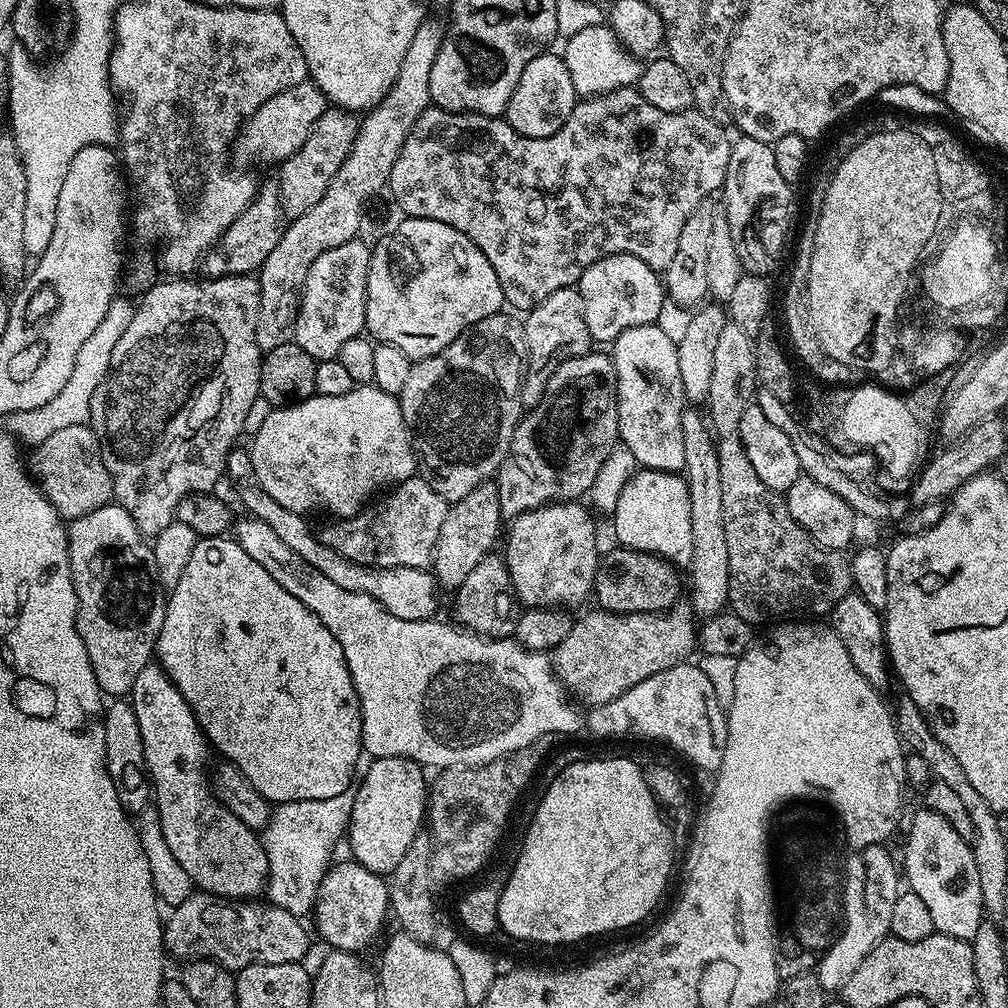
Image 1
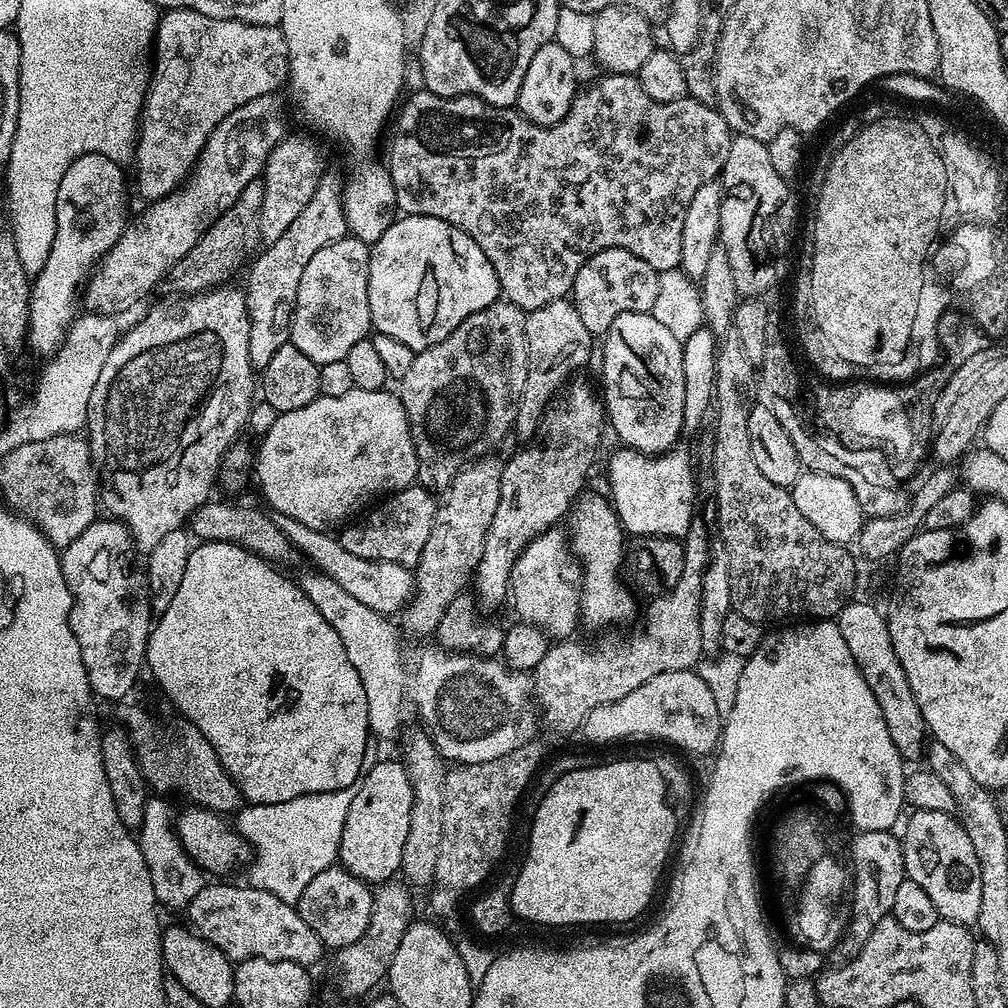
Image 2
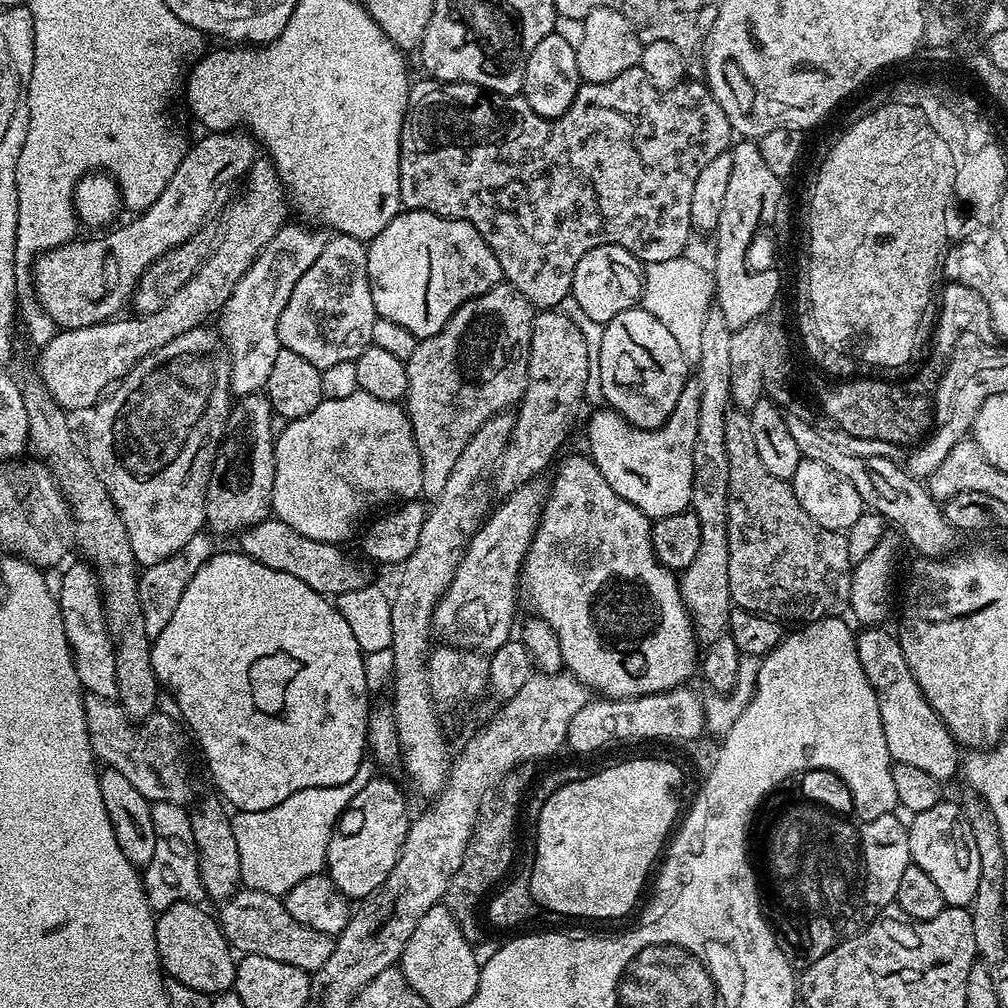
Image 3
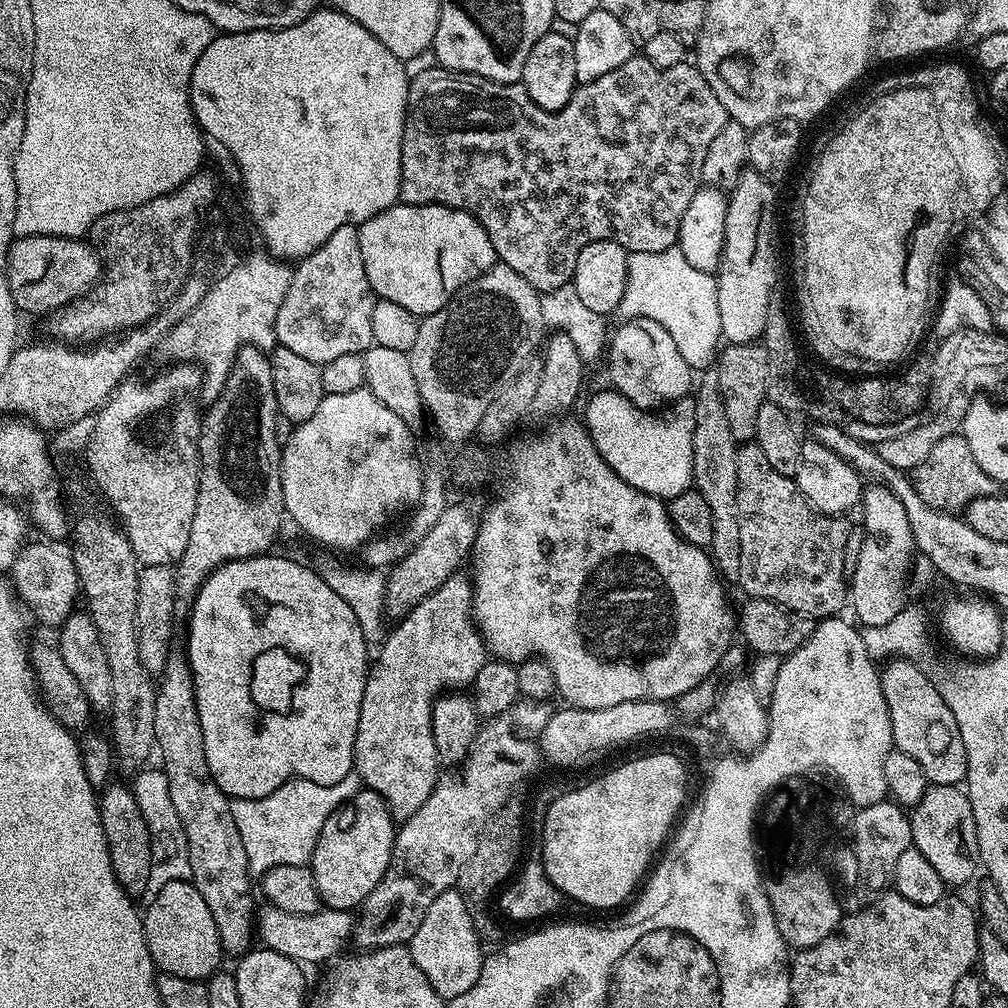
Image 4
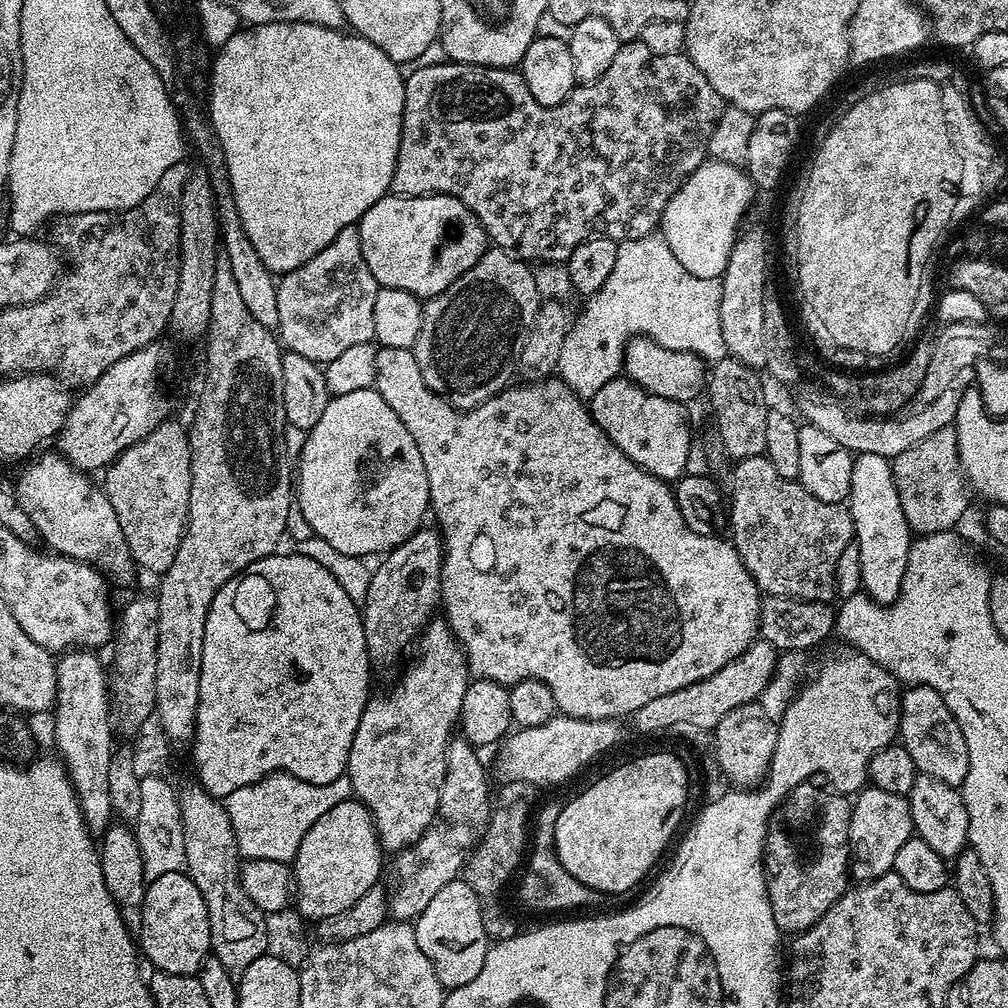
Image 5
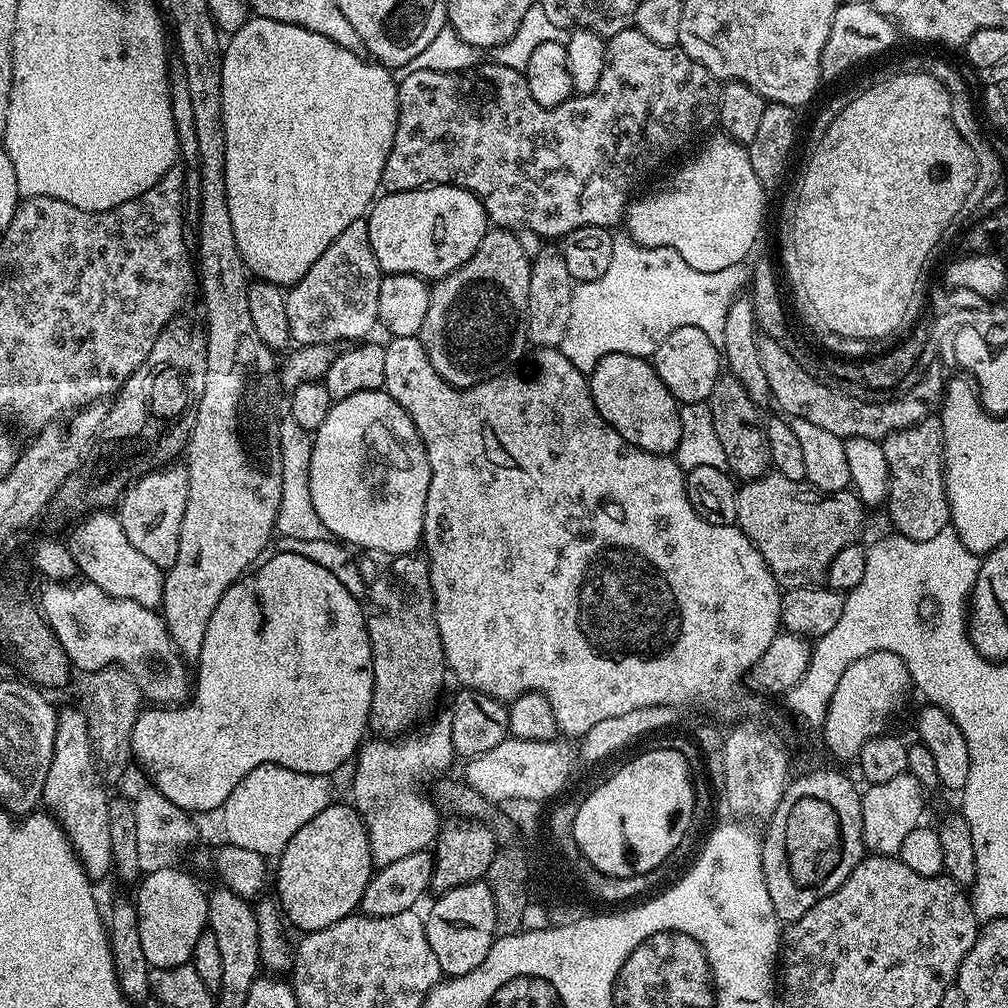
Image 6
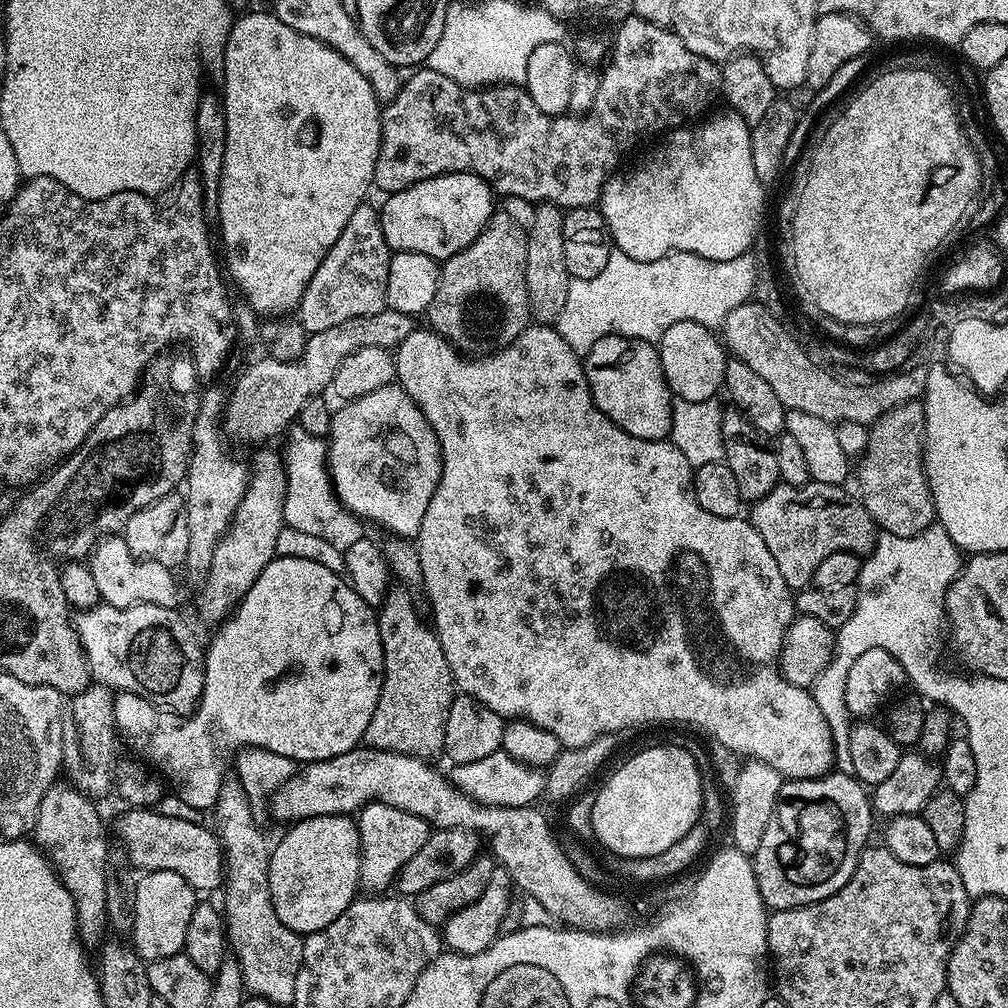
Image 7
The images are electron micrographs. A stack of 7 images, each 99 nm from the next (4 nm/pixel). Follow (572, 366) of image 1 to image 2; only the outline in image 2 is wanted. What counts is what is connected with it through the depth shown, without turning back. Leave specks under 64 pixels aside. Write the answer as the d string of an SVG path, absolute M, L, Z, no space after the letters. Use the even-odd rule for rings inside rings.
M580 378L569 379L554 403L545 410L536 435L525 443L528 445L503 461L501 497L474 573L474 592L485 609L496 608L503 600L505 603L509 599L508 583L514 562L524 547L535 536L557 527L571 513L572 505L585 491L588 471L600 448L600 435L604 428L606 432L606 409L601 397L592 393L591 386L584 380L576 379Z

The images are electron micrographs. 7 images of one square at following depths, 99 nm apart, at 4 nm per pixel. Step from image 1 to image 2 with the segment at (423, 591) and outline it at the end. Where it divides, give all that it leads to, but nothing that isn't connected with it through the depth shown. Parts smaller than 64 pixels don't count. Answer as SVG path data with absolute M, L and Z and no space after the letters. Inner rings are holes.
M281 512L275 513L274 519L278 529L292 544L293 549L299 555L301 552L306 559L310 560L315 571L321 572L324 576L334 578L334 582L338 582L338 586L342 586L342 590L346 590L346 594L350 594L350 598L358 598L358 602L362 602L362 606L370 606L370 610L380 612L383 616L391 617L393 615L392 612L395 612L395 614L399 613L412 600L414 572L411 567L398 562L382 562L381 560L371 560L370 558L358 558L358 554L350 554L350 550L346 550L346 546L342 546L339 538L335 535L331 536L331 531L322 528L311 528Z

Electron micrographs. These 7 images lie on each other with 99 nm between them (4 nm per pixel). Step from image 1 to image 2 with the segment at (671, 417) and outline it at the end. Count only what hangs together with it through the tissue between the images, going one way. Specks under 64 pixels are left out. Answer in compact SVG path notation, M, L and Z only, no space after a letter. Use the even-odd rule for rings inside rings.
M651 312L618 314L610 322L608 331L602 337L604 343L604 392L602 403L606 409L606 420L616 431L621 445L655 456L677 447L680 432L685 431L684 407L686 406L686 382L682 378L683 343Z

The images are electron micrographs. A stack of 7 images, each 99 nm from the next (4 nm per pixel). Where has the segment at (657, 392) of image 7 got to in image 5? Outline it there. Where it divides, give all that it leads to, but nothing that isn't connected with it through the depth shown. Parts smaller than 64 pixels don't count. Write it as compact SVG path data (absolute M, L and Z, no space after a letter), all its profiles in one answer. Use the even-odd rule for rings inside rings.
M627 378L606 382L590 401L590 411L600 429L642 470L665 482L675 482L685 475L687 459L694 447L692 428L688 425L685 405L678 400L650 396Z

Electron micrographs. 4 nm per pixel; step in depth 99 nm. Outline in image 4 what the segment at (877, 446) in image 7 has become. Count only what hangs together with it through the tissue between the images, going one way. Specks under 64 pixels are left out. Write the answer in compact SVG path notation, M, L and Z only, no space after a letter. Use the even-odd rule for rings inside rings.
M962 434L942 438L942 442L930 450L930 454L914 469L914 483L922 502L953 514L967 508L974 498L995 496L998 492L996 480L990 478L982 466L978 466L970 450L970 442L966 442Z

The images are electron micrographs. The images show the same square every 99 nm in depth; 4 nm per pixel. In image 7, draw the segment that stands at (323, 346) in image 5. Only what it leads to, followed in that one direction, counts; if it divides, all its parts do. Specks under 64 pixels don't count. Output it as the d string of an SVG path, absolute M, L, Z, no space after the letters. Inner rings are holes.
M368 202L362 203L358 206L358 210L354 210L354 214L350 214L350 222L346 222L346 230L342 230L342 234L338 234L338 242L334 242L334 246L330 246L326 258L322 258L322 266L318 266L318 270L314 270L314 278L310 278L310 286L306 286L306 290L302 294L298 309L298 319L305 332L309 334L318 330L326 330L329 326L338 326L342 322L350 322L350 318L362 318L366 314L378 314L386 307L386 274L388 273L390 249L386 238L382 234L380 213L375 207L371 208L370 204Z

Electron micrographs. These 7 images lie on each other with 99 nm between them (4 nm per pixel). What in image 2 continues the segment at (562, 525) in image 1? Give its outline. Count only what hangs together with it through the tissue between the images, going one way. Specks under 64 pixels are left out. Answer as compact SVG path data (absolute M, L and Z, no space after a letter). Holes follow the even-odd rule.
M559 527L549 528L540 536L524 547L522 554L514 562L512 577L508 583L510 589L510 605L517 612L519 619L526 624L537 624L548 636L549 641L559 642L567 640L578 628L580 620L580 586L582 583L582 569L576 559L567 535Z

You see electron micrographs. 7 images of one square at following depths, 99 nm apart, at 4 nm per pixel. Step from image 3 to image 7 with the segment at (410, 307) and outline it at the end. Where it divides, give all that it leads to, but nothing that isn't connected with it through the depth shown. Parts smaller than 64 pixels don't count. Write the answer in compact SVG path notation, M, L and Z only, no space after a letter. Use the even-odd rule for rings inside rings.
M447 172L426 178L401 192L391 193L384 205L379 205L380 225L392 252L426 254L437 262L458 254L478 234L494 215L491 186L472 172Z

